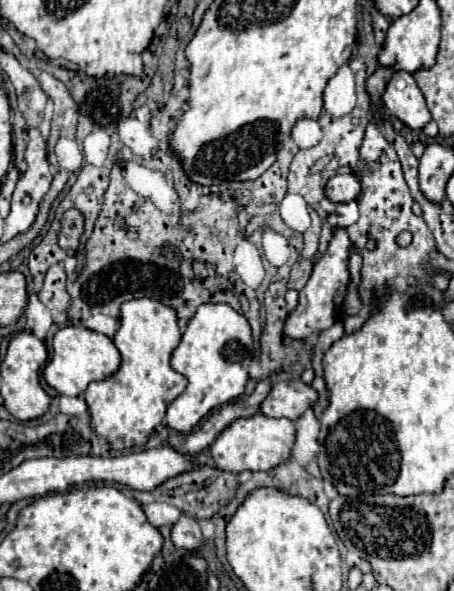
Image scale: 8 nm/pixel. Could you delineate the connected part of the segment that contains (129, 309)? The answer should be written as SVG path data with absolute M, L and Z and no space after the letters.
M151 298L123 302L121 326L113 338L113 344L121 352L121 368L107 380L91 382L85 390L91 428L103 436L113 450L145 446L163 422L167 406L187 388L187 378L171 368L171 354L179 342L177 316L169 306Z

